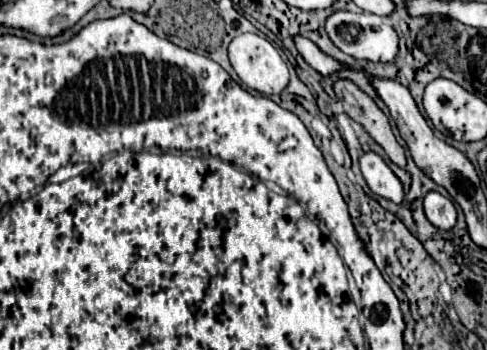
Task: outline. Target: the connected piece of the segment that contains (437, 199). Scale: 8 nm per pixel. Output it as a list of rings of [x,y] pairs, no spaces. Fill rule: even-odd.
[[[429,191],[425,195],[425,215],[437,229],[451,229],[455,225],[457,213],[451,199],[443,197],[437,191]]]

